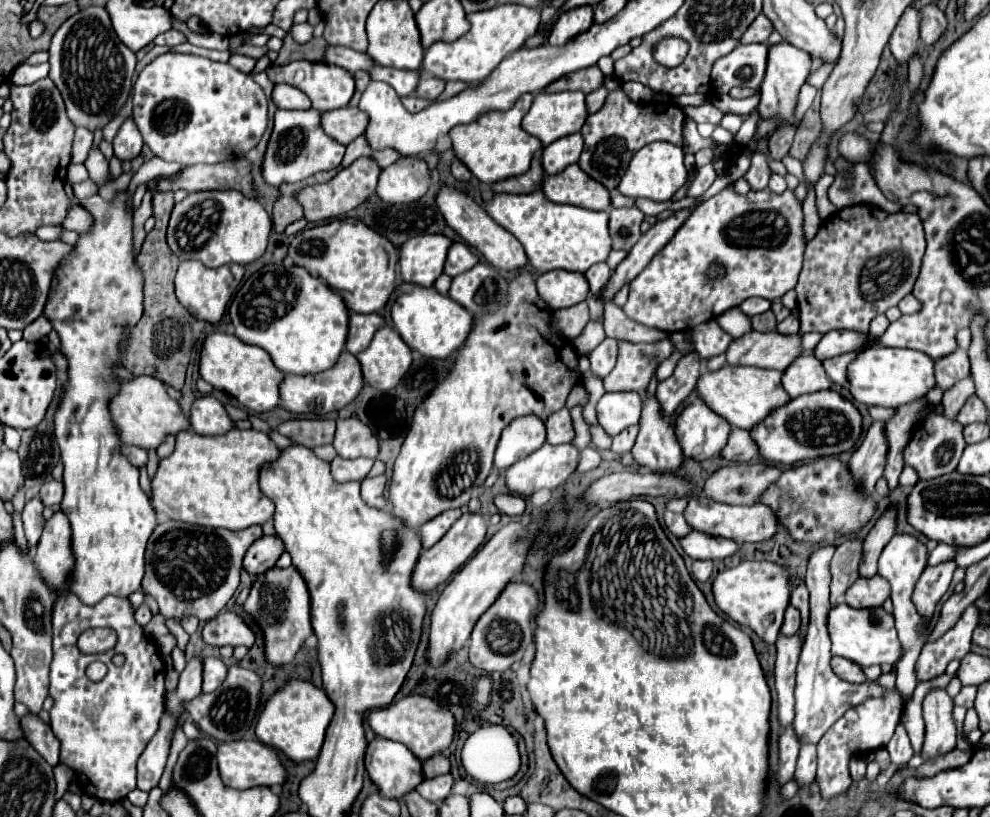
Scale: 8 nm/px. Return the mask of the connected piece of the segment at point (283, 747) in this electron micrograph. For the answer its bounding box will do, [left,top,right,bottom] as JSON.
[256,679,334,763]

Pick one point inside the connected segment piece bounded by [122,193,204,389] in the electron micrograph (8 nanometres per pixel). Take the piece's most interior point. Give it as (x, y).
(160, 345)

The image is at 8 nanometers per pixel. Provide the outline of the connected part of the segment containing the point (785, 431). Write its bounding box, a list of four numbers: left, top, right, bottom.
[750,389,862,465]

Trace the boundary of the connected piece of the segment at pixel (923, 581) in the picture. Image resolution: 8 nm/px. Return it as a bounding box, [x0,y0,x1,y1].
[912,561,956,627]

